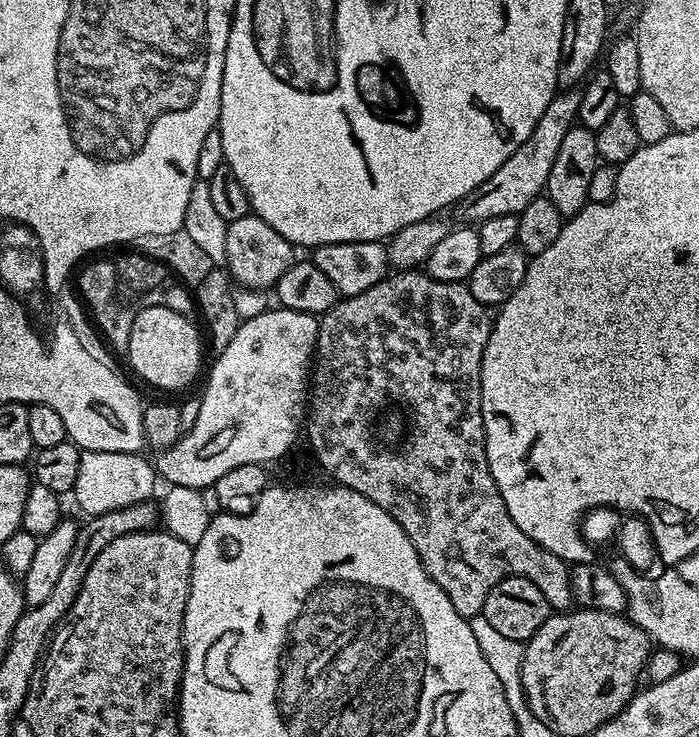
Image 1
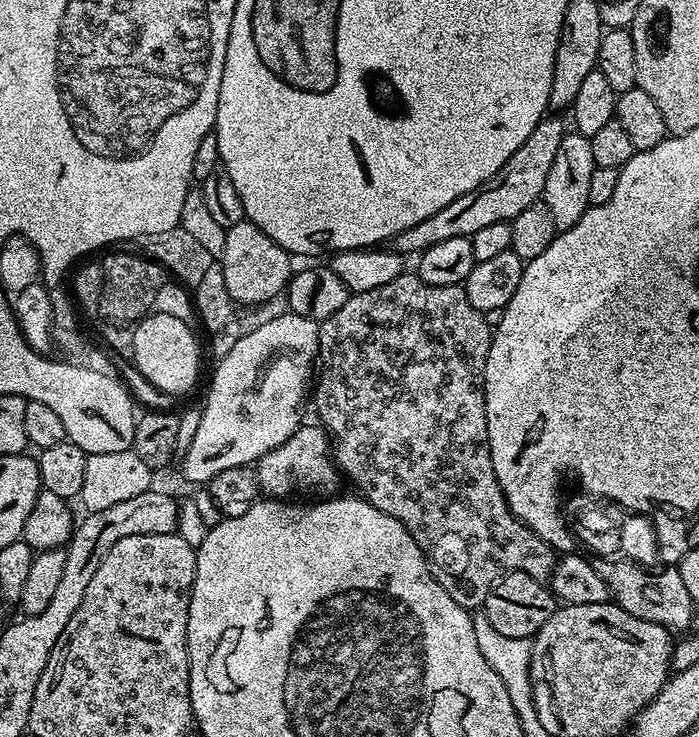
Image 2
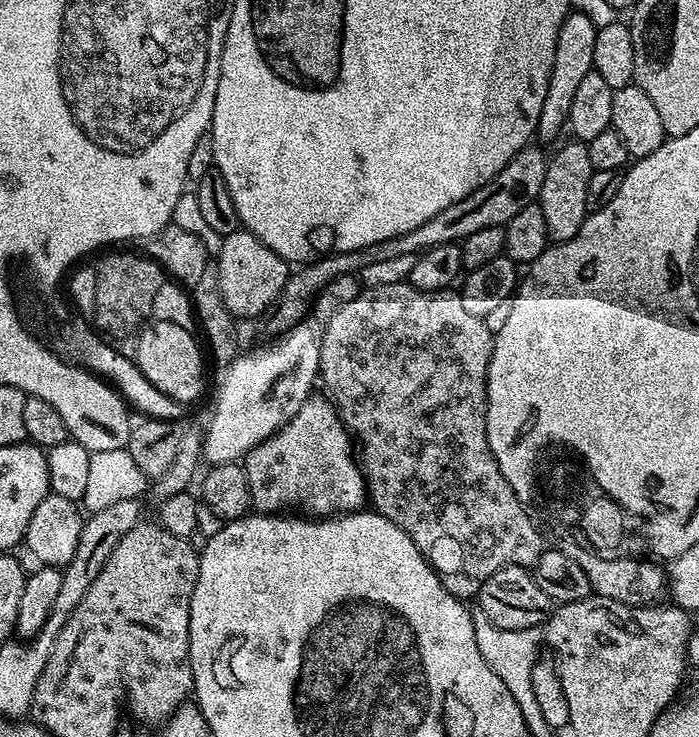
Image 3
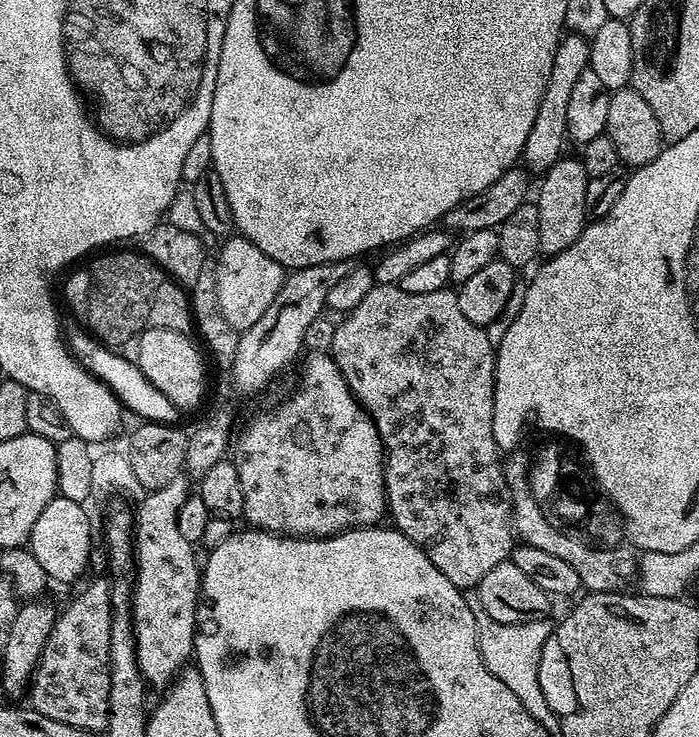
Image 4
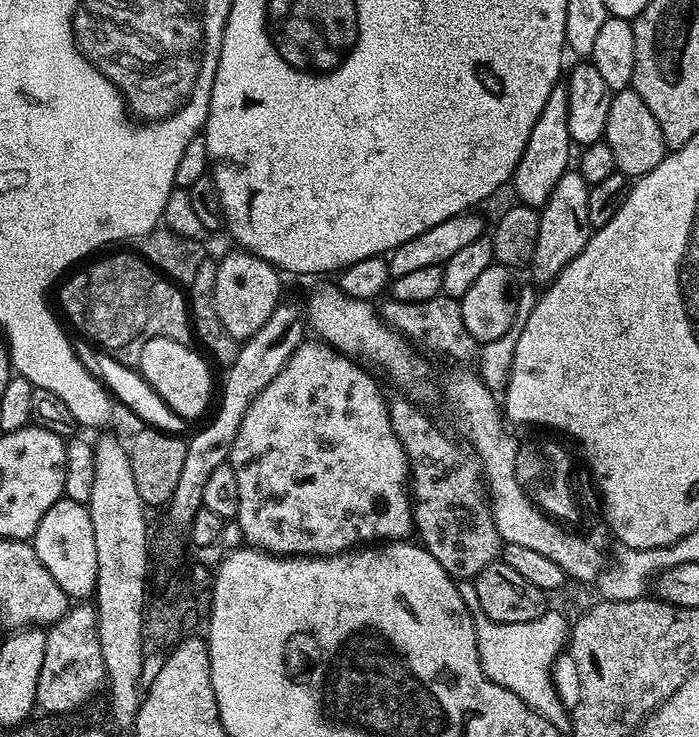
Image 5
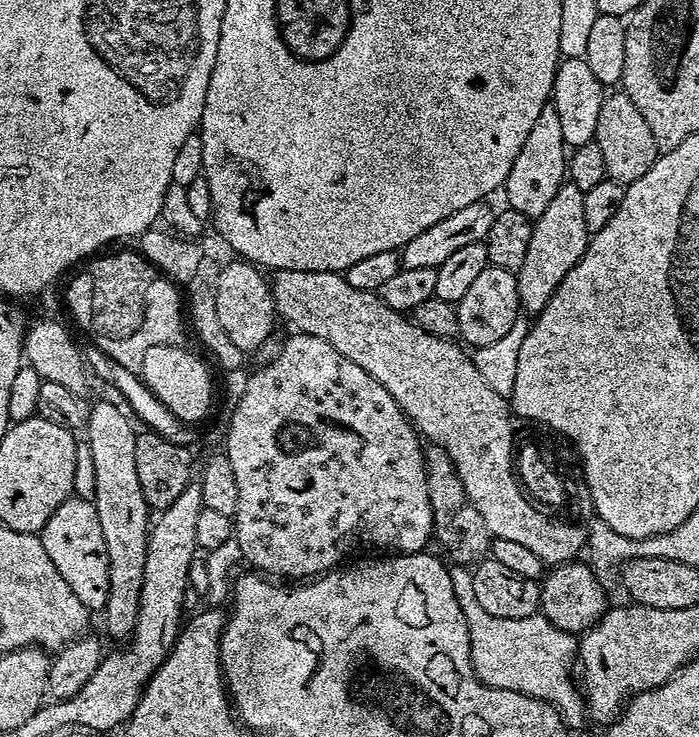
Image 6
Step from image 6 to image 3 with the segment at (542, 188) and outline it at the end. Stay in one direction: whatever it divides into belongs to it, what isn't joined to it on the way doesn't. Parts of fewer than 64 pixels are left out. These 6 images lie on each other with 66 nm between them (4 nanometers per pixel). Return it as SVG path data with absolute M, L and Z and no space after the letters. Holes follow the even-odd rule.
M575 10L569 11L568 17L558 30L558 46L554 46L554 66L550 70L550 82L546 86L546 98L542 102L542 114L536 127L539 139L552 140L560 131L565 131L570 114L570 106L574 103L574 94L586 74L593 72L594 38L596 24L586 18L586 14Z

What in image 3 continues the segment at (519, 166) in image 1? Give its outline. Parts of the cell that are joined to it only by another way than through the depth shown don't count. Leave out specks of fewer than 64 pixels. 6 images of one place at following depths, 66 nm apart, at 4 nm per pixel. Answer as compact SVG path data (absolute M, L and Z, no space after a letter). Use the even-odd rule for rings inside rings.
M535 146L523 148L518 154L514 154L514 158L510 158L505 168L498 170L498 174L490 178L490 182L474 190L474 194L466 194L462 202L454 202L454 206L446 206L446 210L434 214L434 218L422 222L422 226L414 226L414 230L406 234L386 238L386 242L374 242L370 246L362 246L362 250L334 252L312 261L311 264L297 267L289 275L286 286L280 291L279 300L267 317L269 330L276 332L272 334L283 334L295 324L301 323L307 317L304 315L313 307L317 294L326 284L334 282L334 278L359 274L362 269L371 266L374 262L386 262L389 258L398 258L401 254L416 256L443 244L460 244L477 230L486 230L486 226L505 226L520 210L537 203L542 182L546 178L548 161L549 157L546 152L544 156L542 149Z

